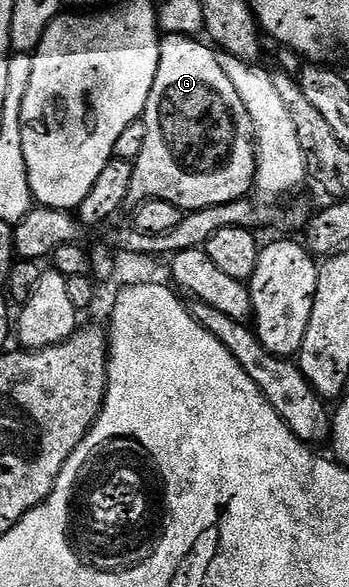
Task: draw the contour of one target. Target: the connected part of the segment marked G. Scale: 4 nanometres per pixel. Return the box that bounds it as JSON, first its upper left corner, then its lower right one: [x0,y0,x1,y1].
[127,34,257,212]

